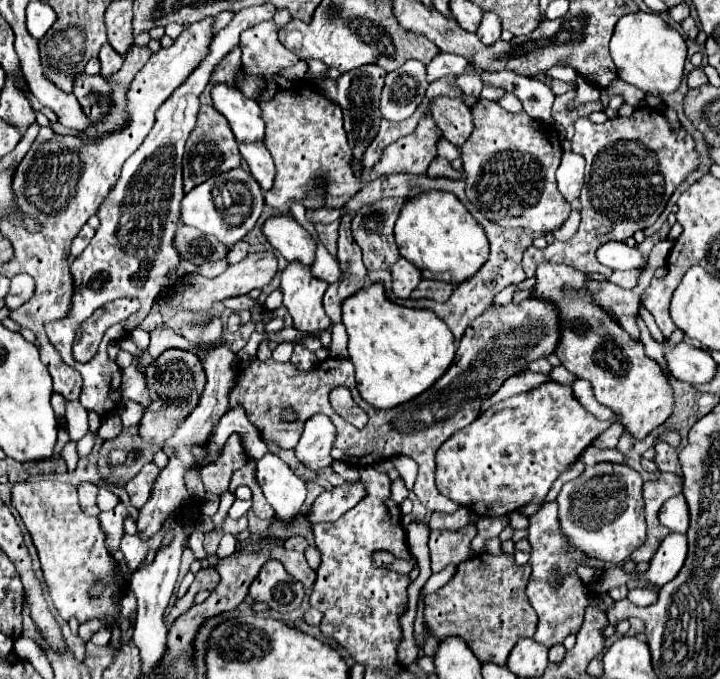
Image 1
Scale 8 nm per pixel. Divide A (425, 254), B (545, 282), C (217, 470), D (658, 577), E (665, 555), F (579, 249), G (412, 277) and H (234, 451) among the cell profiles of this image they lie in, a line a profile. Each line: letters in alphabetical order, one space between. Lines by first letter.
A
B
C H
D E
F
G

